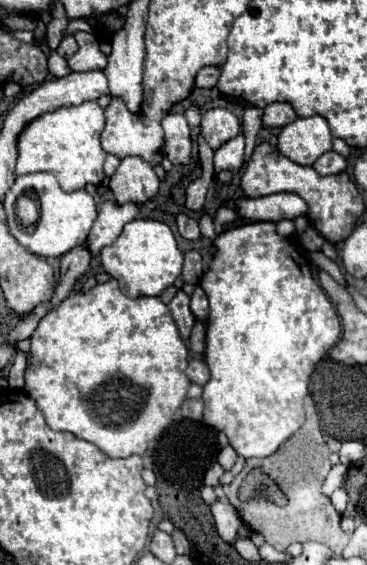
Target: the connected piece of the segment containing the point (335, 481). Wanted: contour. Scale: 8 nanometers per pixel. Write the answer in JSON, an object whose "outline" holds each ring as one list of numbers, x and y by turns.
{"outline":[[338,463,338,465,334,465,334,467,330,469,330,473,328,473,328,477,326,477,324,485,322,485,322,493,324,493,326,497,330,497,332,491,338,489,338,487,344,483,346,471,348,471,348,467,342,465,342,463]]}

